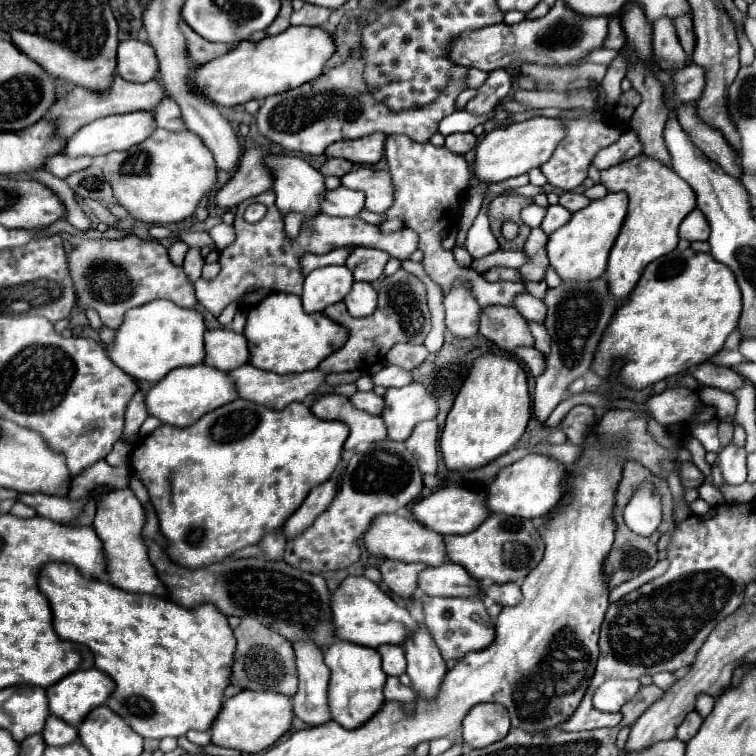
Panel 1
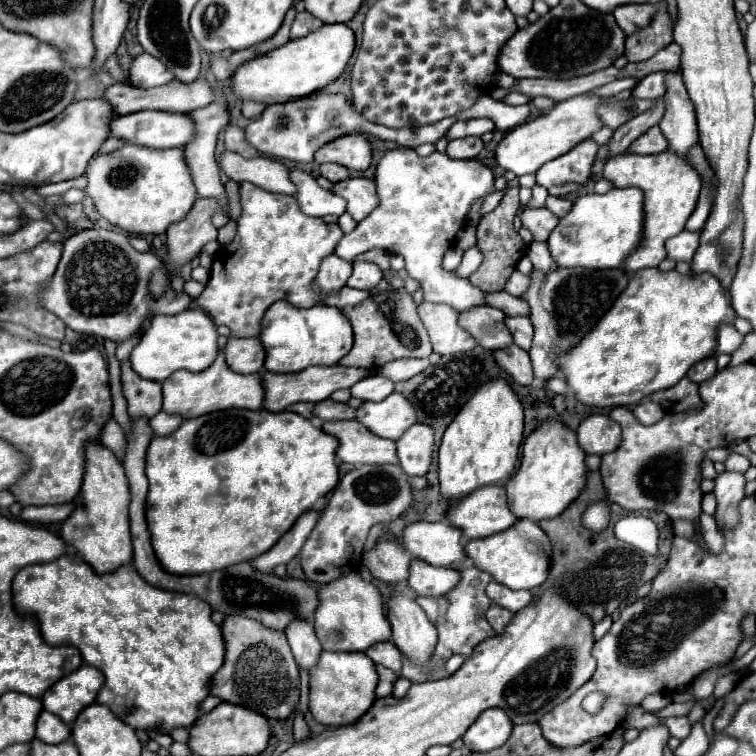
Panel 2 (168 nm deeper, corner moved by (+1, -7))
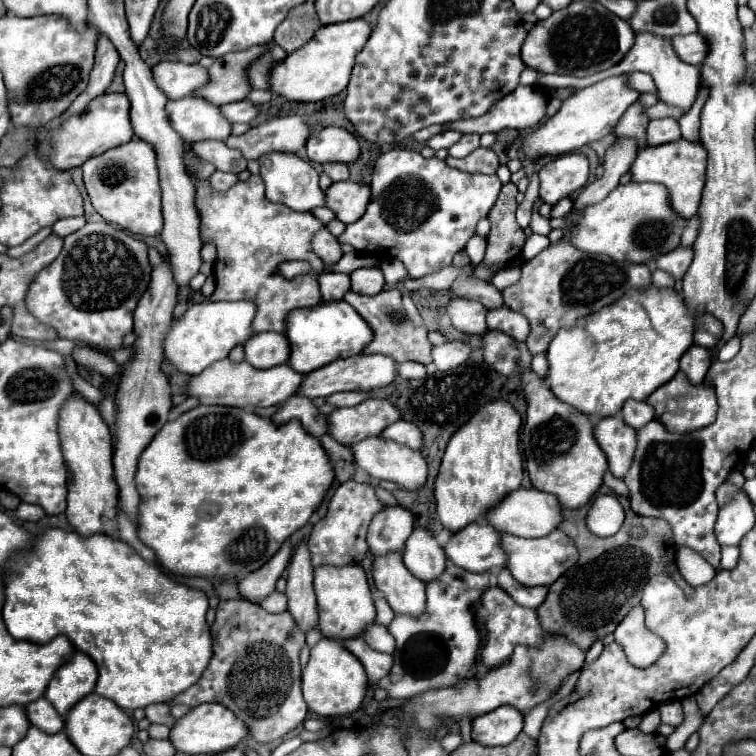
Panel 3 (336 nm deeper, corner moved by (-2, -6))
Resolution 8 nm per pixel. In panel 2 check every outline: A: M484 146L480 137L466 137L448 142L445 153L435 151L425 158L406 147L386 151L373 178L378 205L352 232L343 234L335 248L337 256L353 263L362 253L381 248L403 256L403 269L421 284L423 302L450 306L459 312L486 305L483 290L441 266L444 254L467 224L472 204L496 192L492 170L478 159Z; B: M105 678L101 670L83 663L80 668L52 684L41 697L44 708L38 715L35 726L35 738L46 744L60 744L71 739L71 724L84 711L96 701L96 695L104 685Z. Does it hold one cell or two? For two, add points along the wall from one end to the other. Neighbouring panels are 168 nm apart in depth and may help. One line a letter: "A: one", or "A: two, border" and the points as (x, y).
A: two, border (445, 153), (454, 159), (477, 158)
B: two, border (44, 707), (47, 711), (50, 711), (70, 725)

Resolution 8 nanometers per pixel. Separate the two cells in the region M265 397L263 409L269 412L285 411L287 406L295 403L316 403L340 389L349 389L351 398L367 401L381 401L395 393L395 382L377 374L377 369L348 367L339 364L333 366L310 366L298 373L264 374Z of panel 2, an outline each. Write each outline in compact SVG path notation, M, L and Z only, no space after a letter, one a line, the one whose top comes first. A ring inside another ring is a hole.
M339 364L333 366L316 365L310 366L298 373L264 374L265 397L263 409L269 412L285 411L287 406L295 403L316 403L326 398L340 389L349 389L363 378L375 375L377 369L348 367Z
M380 374L370 375L370 377L363 378L354 386L349 388L351 398L357 398L358 400L367 401L381 401L389 396L389 394L395 393L395 382L380 376Z

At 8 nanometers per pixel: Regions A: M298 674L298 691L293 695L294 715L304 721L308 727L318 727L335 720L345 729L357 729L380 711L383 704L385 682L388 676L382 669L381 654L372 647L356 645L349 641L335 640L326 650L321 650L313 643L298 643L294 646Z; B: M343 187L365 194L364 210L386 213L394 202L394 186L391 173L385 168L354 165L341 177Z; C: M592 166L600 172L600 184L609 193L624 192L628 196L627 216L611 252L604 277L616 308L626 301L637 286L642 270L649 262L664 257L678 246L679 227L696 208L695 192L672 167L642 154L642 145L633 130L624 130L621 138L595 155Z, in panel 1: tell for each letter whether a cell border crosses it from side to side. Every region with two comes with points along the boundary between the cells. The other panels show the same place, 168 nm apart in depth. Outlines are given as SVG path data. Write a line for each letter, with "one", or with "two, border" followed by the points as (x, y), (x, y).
A: two, border (324, 650), (323, 660), (329, 670), (327, 703), (329, 714), (333, 719)
B: one
C: two, border (641, 154), (637, 154), (629, 160), (623, 160), (599, 171)

